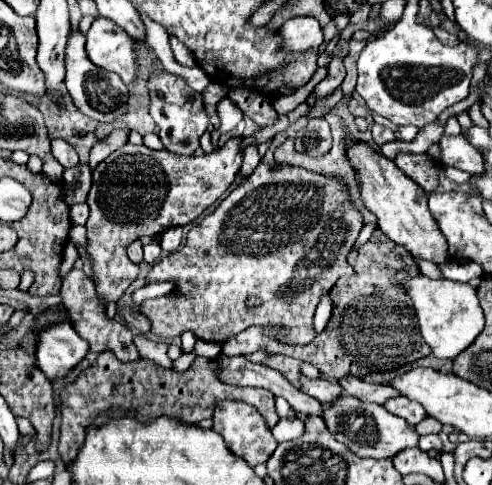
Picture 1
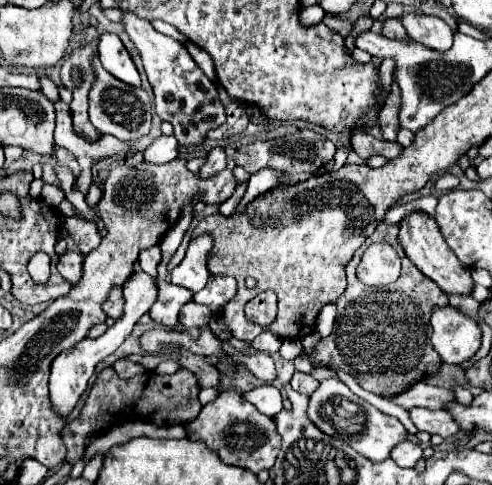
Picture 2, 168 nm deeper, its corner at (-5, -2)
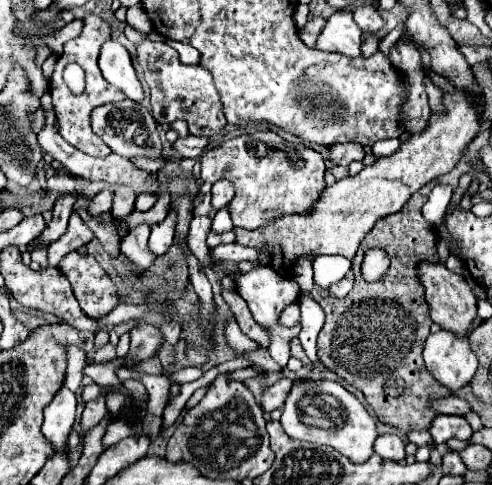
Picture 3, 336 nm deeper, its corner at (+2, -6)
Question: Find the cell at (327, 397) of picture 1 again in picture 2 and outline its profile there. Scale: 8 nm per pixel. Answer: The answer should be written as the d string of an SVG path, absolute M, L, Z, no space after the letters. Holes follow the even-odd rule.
M295 372L293 378L291 378L291 388L301 392L301 394L311 394L315 388L319 386L319 382L315 378L311 378L309 374L303 374L303 372Z

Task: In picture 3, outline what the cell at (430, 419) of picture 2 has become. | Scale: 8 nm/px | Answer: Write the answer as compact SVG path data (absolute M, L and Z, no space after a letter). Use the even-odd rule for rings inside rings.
M442 414L432 420L428 432L436 444L448 442L450 438L470 440L472 436L472 428L462 416L442 416Z

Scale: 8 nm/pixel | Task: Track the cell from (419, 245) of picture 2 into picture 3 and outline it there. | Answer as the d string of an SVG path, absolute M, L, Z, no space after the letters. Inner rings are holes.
M420 262L418 264L418 276L420 276L420 284L426 290L426 300L430 304L430 312L432 312L432 320L438 322L444 330L452 330L456 334L466 334L474 316L476 316L476 296L472 292L472 288L468 286L468 282L450 272L444 264L436 262Z

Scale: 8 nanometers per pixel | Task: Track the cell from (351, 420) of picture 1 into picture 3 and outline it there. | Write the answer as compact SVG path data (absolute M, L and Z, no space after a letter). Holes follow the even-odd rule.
M296 382L296 392L290 392L282 412L282 426L286 434L296 440L332 446L340 454L348 456L354 464L362 464L374 454L374 442L378 436L376 422L364 408L364 404L354 394L350 394L340 382Z

